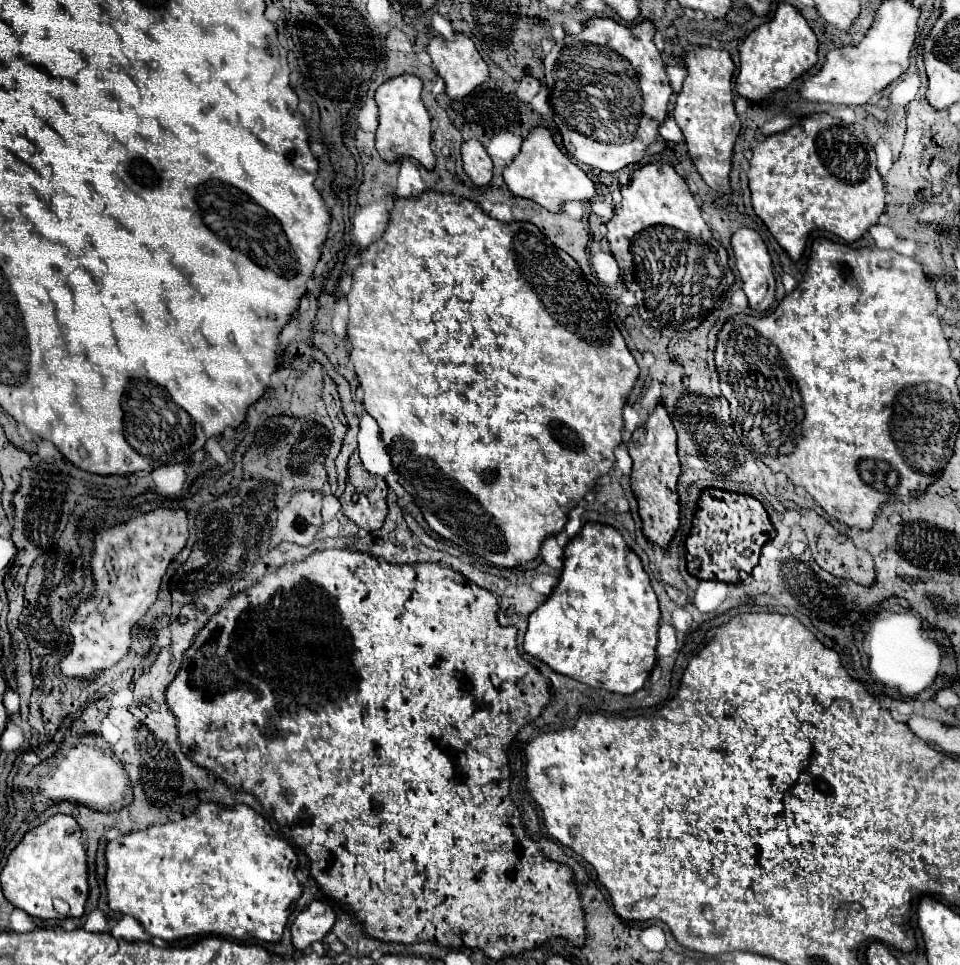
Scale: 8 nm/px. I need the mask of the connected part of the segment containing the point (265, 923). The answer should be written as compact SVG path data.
M205 802L179 822L149 826L123 834L105 848L107 904L113 912L129 914L157 938L177 940L183 936L225 936L233 940L279 942L287 924L291 904L301 896L295 878L297 856L293 848L277 836L271 824L247 804L219 806Z

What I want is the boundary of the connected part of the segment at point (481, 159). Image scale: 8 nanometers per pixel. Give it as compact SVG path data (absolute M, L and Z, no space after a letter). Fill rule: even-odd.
M479 140L463 142L461 158L463 158L463 170L477 186L489 184L489 180L493 176L493 162Z

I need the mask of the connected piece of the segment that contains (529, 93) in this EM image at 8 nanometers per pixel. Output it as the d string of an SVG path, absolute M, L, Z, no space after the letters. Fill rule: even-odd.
M523 76L519 80L519 86L517 86L517 96L523 100L523 102L529 102L537 92L539 92L541 84L539 80L535 80L533 76Z

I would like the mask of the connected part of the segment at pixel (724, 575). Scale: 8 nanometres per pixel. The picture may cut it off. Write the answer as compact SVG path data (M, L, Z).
M705 488L697 500L697 510L691 520L691 532L685 542L687 550L687 570L699 580L721 580L721 582L739 582L739 570L751 572L759 562L761 546L775 536L775 530L769 522L769 516L759 500L749 494L727 492L719 488Z

